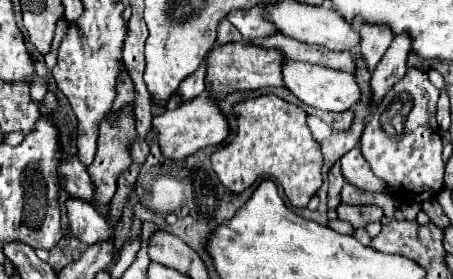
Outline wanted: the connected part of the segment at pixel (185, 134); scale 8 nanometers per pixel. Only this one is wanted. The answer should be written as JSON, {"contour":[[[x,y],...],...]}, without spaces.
{"contour":[[[199,94],[197,98],[193,98],[189,102],[181,102],[177,108],[165,110],[163,114],[155,116],[153,128],[157,130],[161,154],[169,160],[183,160],[183,158],[195,154],[197,150],[201,150],[205,146],[221,144],[227,138],[227,132],[229,132],[227,120],[221,114],[217,102],[211,100],[209,96],[203,96],[203,94]]]}

